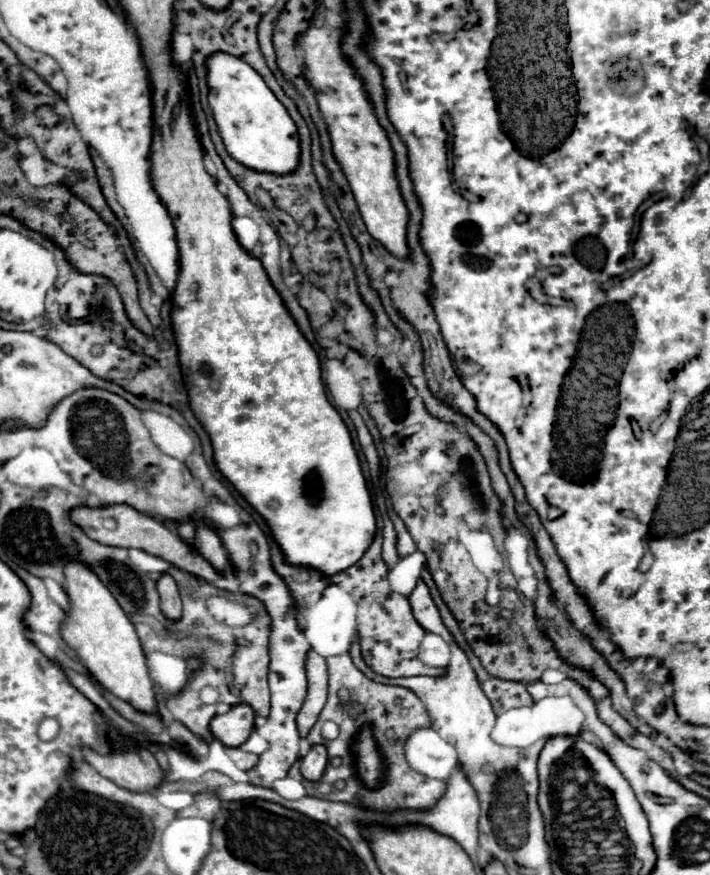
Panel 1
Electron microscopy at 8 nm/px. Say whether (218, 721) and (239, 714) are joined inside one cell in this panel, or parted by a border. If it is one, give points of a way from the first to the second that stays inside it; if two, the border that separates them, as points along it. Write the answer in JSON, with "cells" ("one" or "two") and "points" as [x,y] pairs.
{"cells":"one","points":[[228,719]]}

